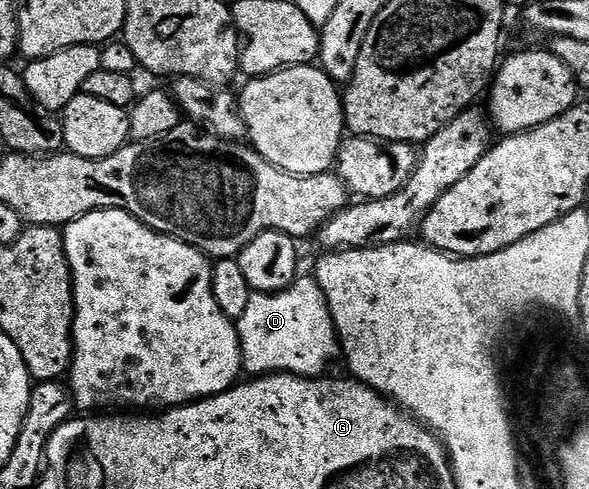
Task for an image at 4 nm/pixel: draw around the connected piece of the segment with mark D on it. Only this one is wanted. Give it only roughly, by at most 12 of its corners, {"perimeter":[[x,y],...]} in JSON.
{"perimeter":[[312,275],[253,292],[244,371],[320,377],[342,355]]}

